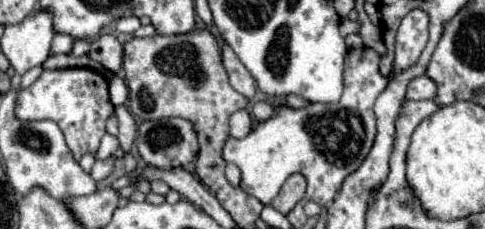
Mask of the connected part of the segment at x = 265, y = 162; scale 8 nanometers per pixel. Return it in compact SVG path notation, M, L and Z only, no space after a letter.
M371 47L349 49L347 55L343 95L337 103L309 103L303 109L279 105L275 107L275 115L261 121L247 137L227 139L223 157L241 169L239 187L247 195L253 195L267 205L289 175L301 173L307 179L305 203L315 201L325 207L341 189L343 179L363 163L375 139L373 105L377 95L387 87L387 77L379 73L379 53Z

